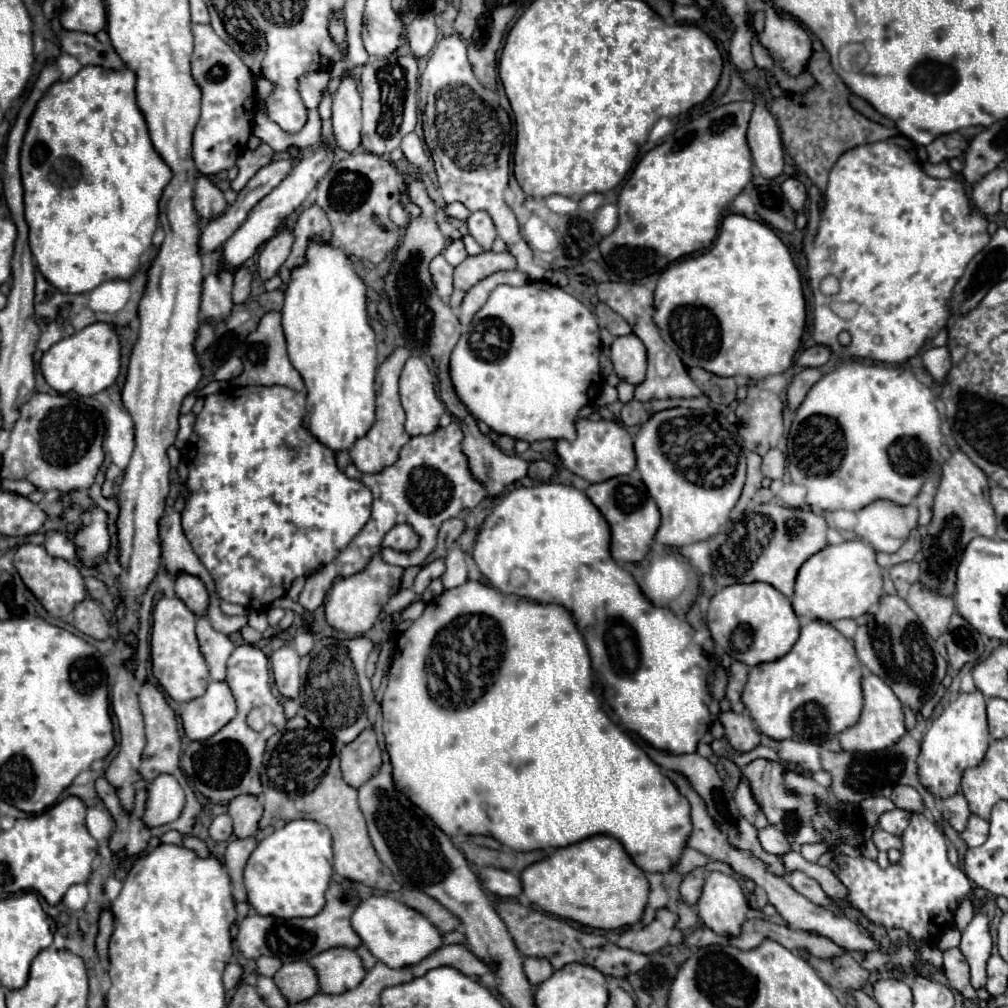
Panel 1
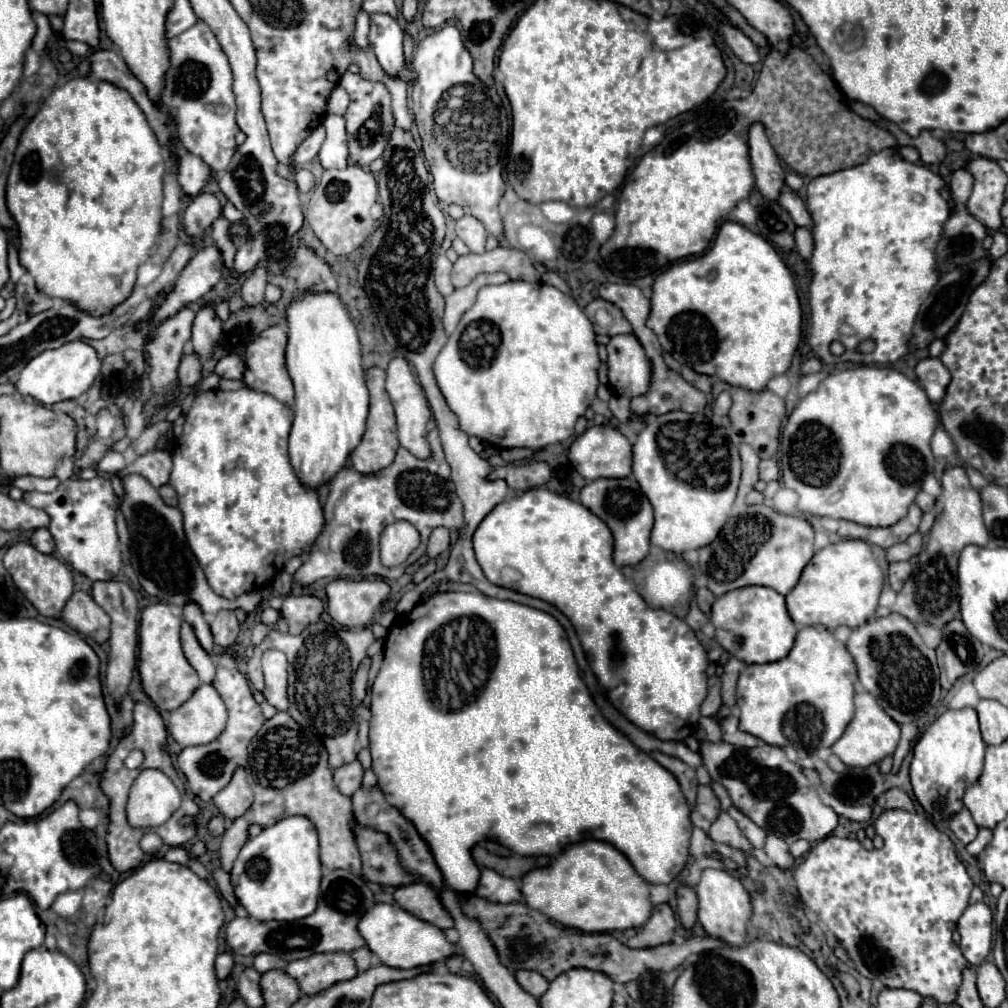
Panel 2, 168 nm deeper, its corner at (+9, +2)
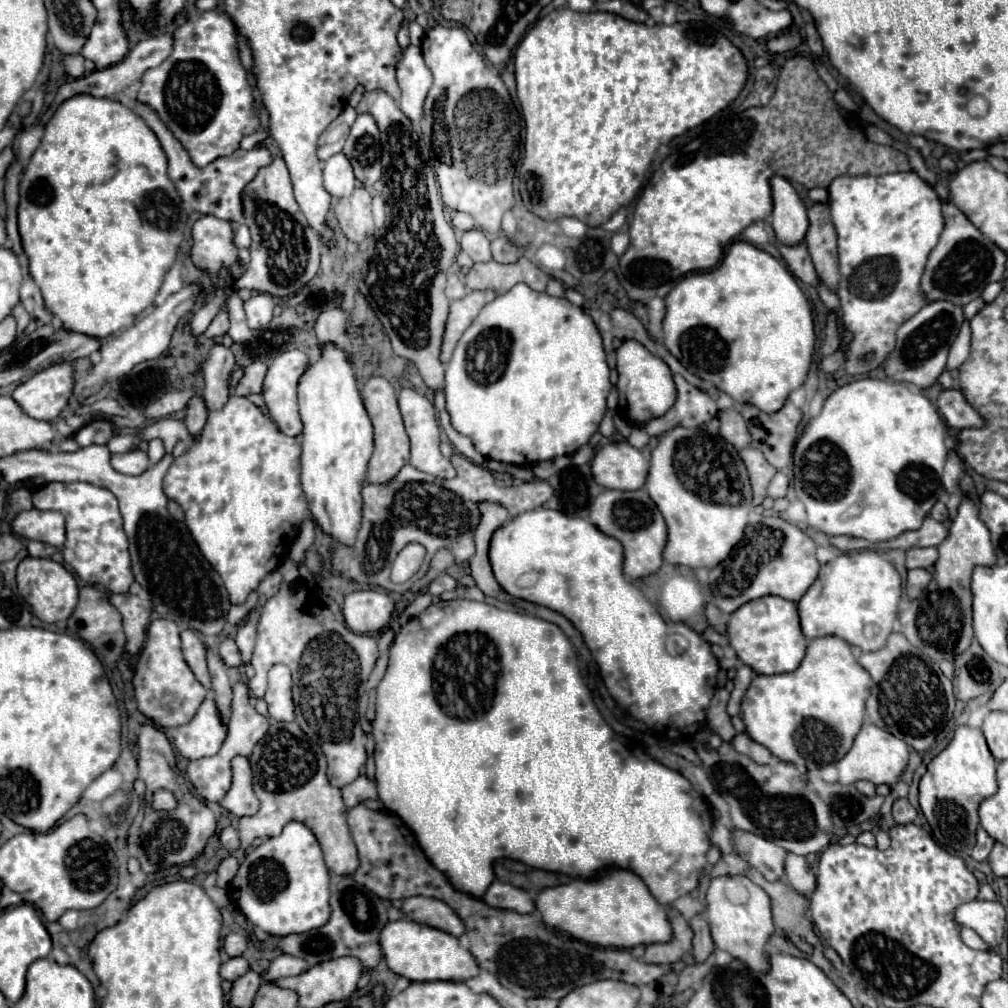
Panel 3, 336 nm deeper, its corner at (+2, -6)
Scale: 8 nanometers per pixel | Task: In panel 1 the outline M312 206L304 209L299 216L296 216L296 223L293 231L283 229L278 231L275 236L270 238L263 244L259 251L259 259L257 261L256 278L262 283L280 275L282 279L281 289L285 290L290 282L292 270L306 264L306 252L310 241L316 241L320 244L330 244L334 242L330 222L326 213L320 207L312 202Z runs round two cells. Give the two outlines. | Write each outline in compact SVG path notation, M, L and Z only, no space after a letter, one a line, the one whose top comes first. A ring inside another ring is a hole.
M314 202L312 203L311 207L304 209L299 216L296 216L292 249L284 265L279 270L282 279L281 289L283 290L290 282L292 270L306 264L306 252L310 241L316 241L320 244L334 242L326 213Z
M283 229L263 244L259 251L256 278L262 283L279 275L280 267L287 260L293 243L293 231Z

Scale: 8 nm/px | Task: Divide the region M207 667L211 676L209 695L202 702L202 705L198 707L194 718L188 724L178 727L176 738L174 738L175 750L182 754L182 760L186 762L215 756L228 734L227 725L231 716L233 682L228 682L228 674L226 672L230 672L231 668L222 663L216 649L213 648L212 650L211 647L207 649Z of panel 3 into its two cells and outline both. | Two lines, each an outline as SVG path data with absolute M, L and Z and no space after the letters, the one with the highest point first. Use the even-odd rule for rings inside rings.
M211 647L207 649L207 667L211 676L211 689L208 696L213 698L222 724L228 725L231 716L233 682L228 682L226 672L230 672L231 668L222 663L216 649L212 650Z
M207 696L194 718L176 730L175 750L182 754L182 760L186 762L215 756L227 734L227 725L220 721L213 698Z

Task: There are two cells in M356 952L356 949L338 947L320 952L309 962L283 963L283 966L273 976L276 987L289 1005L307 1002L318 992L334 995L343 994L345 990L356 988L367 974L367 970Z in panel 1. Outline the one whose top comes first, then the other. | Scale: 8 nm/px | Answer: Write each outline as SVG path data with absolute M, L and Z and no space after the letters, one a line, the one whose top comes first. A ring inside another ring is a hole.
M332 948L309 960L318 978L319 992L343 994L364 980L367 970L356 952L352 948Z
M286 962L273 976L289 1005L307 1002L319 992L318 978L309 962Z

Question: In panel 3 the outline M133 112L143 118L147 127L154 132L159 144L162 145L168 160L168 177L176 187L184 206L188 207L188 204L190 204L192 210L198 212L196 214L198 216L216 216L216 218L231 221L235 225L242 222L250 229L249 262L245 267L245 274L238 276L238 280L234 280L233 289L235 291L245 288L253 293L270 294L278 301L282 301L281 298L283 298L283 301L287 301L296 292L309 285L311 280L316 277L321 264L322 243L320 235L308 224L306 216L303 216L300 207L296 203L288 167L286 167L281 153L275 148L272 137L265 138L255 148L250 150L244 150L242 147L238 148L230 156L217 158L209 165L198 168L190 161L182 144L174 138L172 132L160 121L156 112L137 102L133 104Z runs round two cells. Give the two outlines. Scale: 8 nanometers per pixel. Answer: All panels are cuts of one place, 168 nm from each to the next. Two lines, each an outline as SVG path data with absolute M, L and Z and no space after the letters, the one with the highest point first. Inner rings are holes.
M134 102L133 112L139 114L146 122L154 135L158 138L159 144L162 145L164 153L168 160L168 177L178 191L178 195L182 199L184 206L188 204L192 206L192 210L198 212L196 215L216 216L224 220L231 221L233 224L238 224L243 221L243 203L242 192L243 188L248 185L259 169L269 166L274 161L274 154L264 145L257 145L250 150L244 150L242 147L230 156L217 158L209 165L198 168L190 161L188 153L182 147L182 144L174 138L172 132L160 121L156 112L142 105L142 103Z
M267 137L260 144L271 150L274 161L259 169L254 180L243 188L242 223L250 229L250 256L245 274L234 280L233 289L245 288L253 293L270 294L278 301L282 301L281 298L287 301L316 277L321 264L322 243L320 235L308 224L296 203L288 167L275 148L273 138Z

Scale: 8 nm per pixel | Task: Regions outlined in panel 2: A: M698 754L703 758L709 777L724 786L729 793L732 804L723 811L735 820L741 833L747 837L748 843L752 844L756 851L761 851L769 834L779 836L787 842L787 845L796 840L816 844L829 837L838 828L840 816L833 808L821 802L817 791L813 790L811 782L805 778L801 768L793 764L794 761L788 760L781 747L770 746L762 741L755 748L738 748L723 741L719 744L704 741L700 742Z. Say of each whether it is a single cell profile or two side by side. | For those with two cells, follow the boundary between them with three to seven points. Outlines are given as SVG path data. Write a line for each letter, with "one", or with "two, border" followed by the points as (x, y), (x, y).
A: two, border (731, 805), (734, 805), (750, 817), (767, 834)

